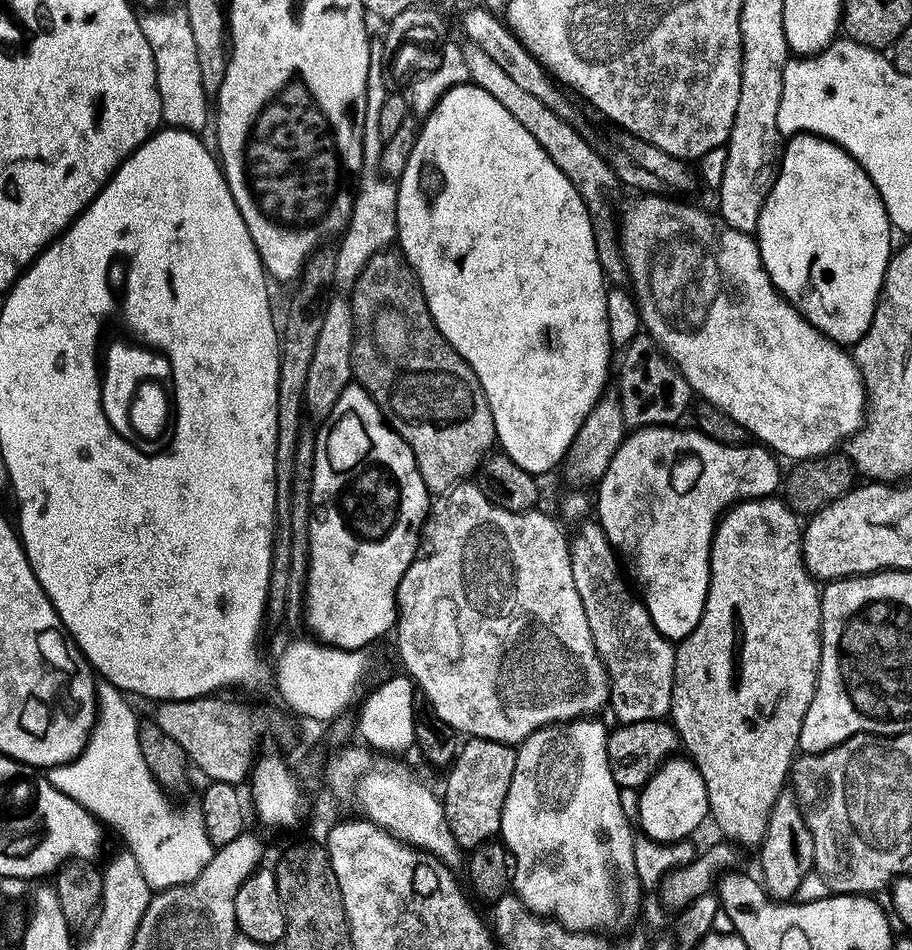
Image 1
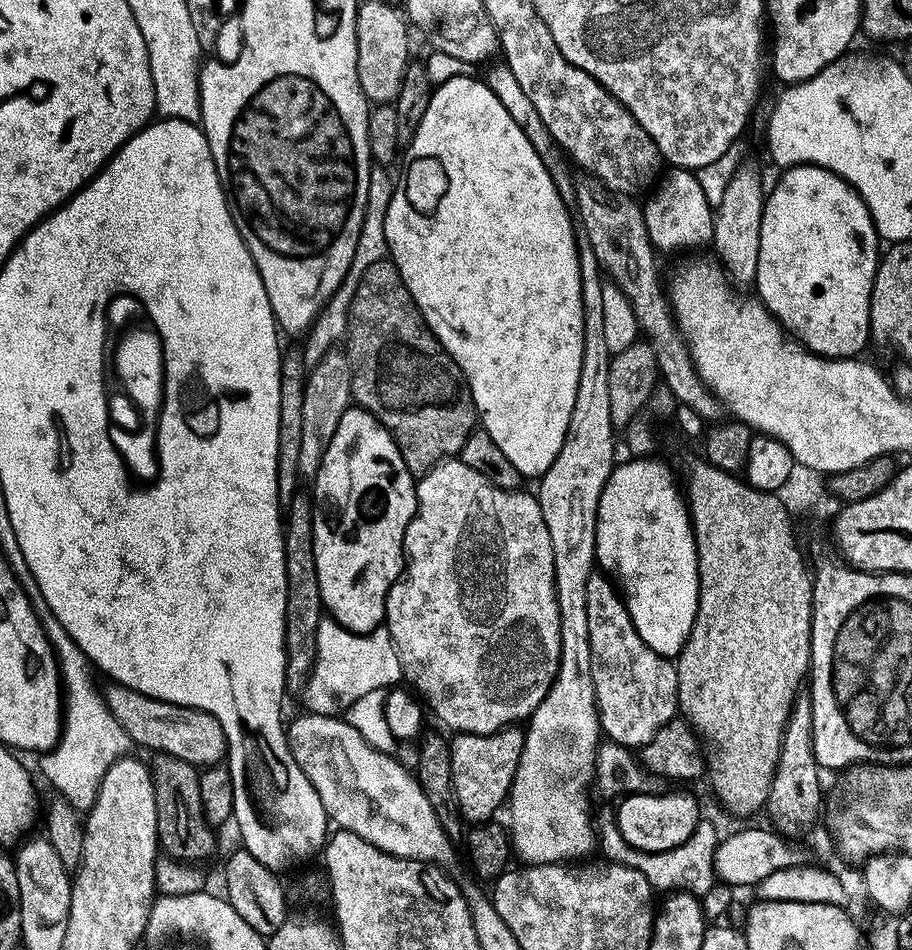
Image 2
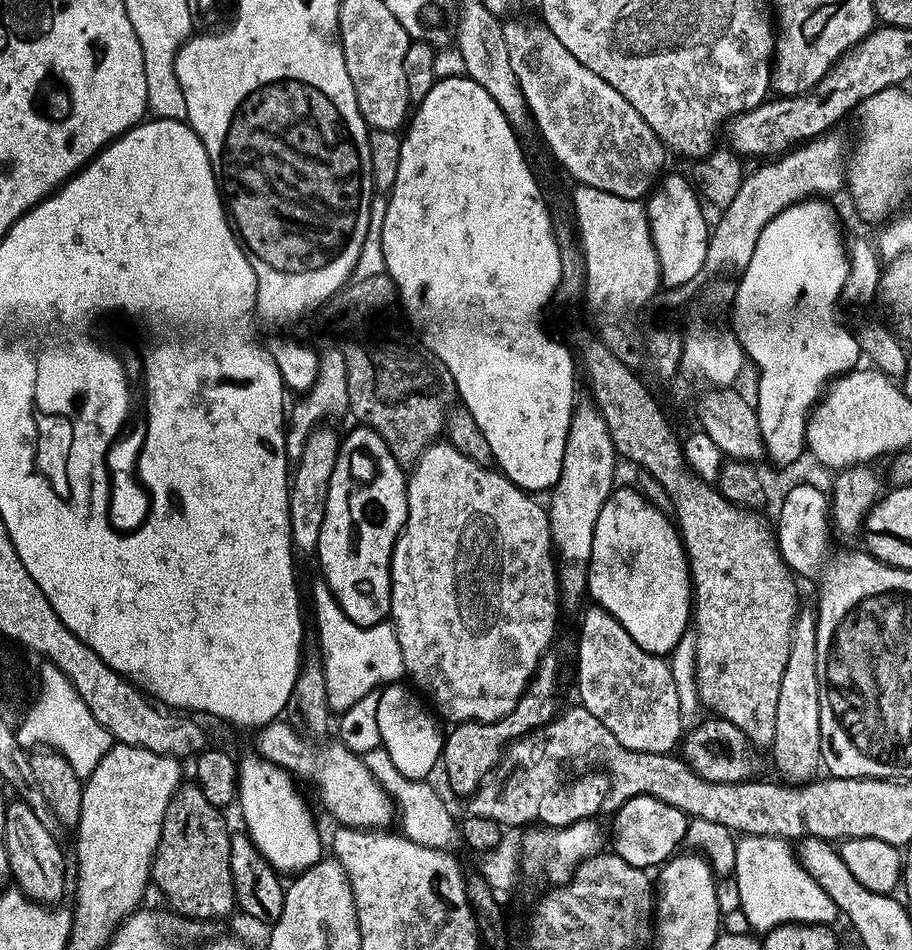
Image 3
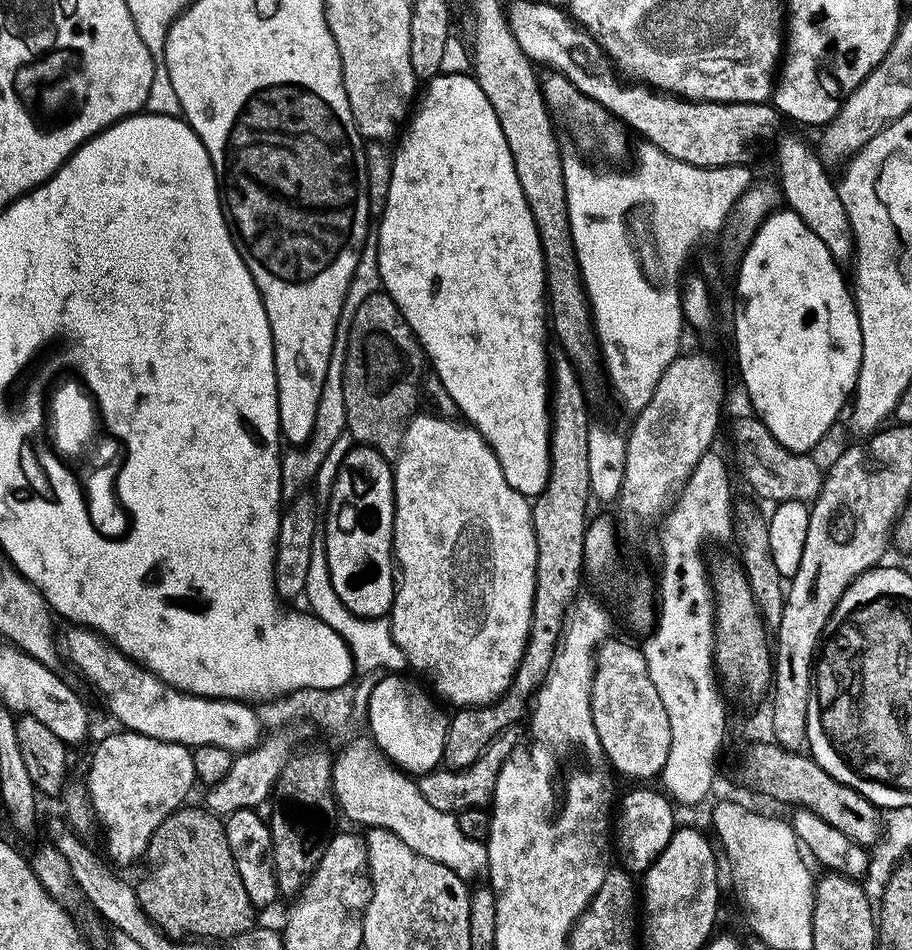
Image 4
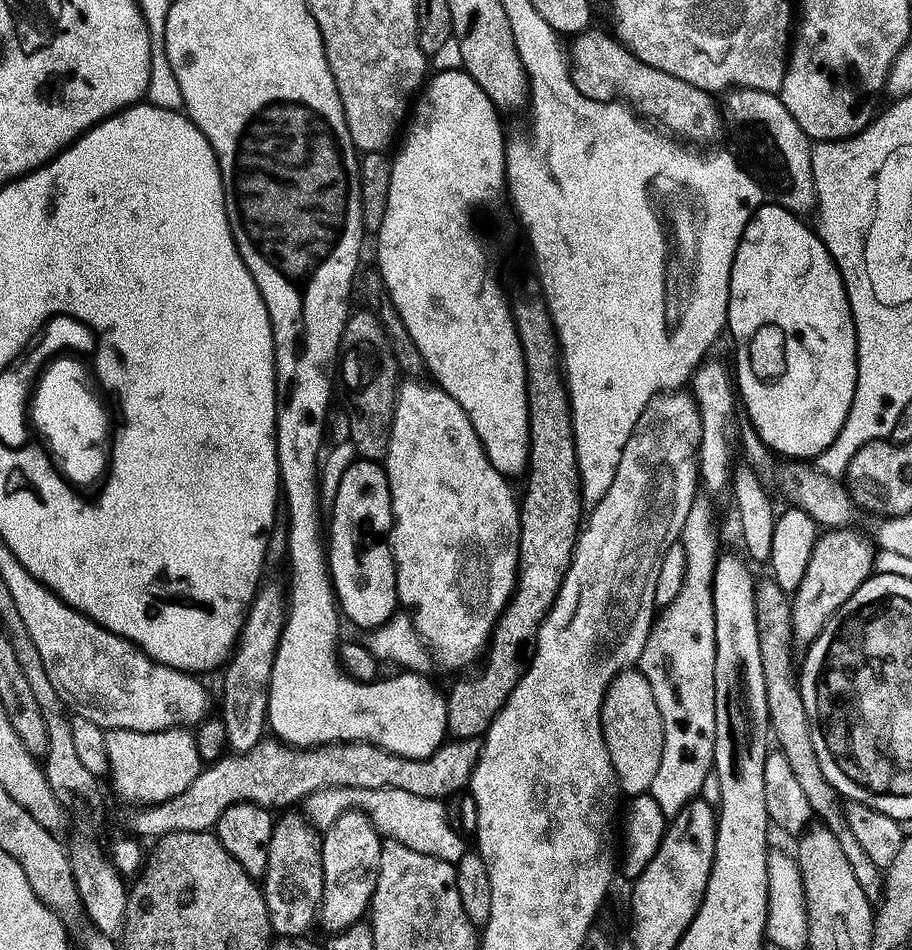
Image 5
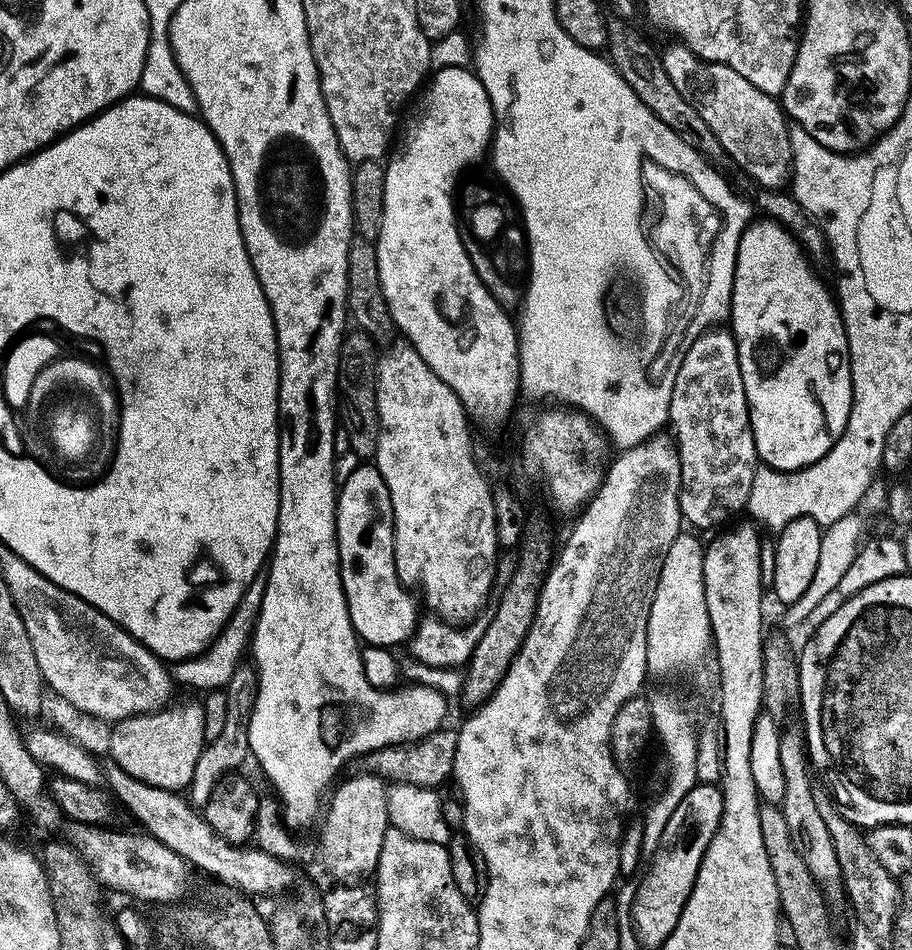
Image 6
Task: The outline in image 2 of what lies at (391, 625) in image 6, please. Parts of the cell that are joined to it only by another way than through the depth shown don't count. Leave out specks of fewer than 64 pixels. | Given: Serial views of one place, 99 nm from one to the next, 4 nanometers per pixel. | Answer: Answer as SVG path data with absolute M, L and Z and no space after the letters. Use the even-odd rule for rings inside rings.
M350 406L346 410L346 414L342 414L342 422L338 422L338 430L334 434L334 438L330 442L326 454L322 458L322 466L316 472L314 483L316 483L316 485L312 488L312 494L310 493L311 499L314 501L312 504L313 550L323 611L327 613L331 619L338 621L346 630L359 632L361 634L365 632L375 632L384 624L384 611L386 610L388 592L392 588L393 582L399 580L400 573L403 572L406 563L404 539L406 538L406 530L410 526L410 522L416 516L417 481L414 479L410 469L406 466L406 462L394 442L392 433L389 432L376 417L371 416L366 409L359 406Z

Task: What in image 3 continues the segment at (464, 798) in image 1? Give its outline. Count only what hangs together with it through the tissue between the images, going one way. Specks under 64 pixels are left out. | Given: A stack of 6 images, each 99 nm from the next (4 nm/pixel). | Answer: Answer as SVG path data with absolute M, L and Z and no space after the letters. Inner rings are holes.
M545 654L540 657L540 664L532 675L528 689L522 694L522 698L502 718L494 722L478 722L477 720L465 720L457 723L452 733L444 736L444 751L442 753L442 769L448 784L461 798L467 798L475 792L476 788L486 778L486 774L496 767L500 755L513 740L524 736L527 732L533 732L536 728L543 728L557 715L556 687L560 684L560 664L552 657Z

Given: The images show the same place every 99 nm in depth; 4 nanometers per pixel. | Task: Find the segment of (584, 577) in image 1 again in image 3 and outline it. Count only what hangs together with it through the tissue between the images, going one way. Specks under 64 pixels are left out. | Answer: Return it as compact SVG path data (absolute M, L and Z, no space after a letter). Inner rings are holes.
M588 606L580 620L576 688L580 691L582 707L590 710L590 714L594 714L626 750L671 753L675 749L672 747L681 743L682 717L669 661L642 650L642 646L622 630L622 622L599 606Z

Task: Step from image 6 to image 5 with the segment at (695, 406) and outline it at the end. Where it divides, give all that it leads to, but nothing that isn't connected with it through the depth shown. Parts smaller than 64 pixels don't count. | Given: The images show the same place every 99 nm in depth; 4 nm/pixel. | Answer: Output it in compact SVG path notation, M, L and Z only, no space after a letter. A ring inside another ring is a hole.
M712 358L703 361L696 367L690 378L691 395L696 400L703 432L700 435L700 448L697 456L697 471L701 485L712 492L727 489L731 481L732 463L730 464L730 440L727 430L732 420L731 416L736 407L736 390L728 367Z

